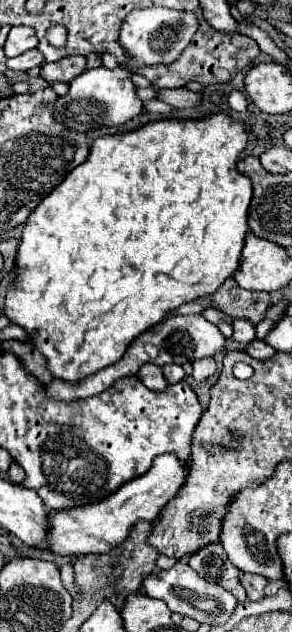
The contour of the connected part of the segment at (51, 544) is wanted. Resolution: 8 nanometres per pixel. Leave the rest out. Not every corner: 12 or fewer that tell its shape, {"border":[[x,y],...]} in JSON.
{"border":[[160,455],[104,501],[54,511],[46,549],[108,553],[154,521],[188,467]]}

